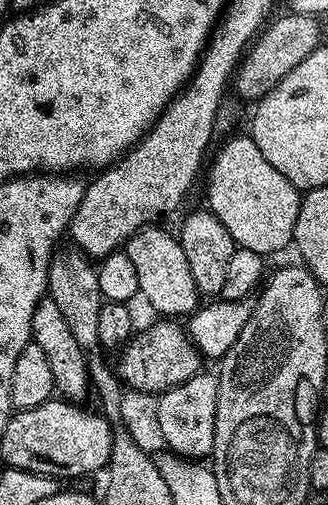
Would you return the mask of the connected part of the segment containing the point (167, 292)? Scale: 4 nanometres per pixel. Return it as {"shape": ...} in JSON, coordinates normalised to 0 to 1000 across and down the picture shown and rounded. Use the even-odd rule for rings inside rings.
{"shape":[[[494,450],[424,453],[387,473],[378,497],[415,527],[430,594],[445,594],[497,630],[555,632],[607,610],[610,582],[585,552],[585,537],[573,531],[561,489],[527,459],[482,451]]]}

